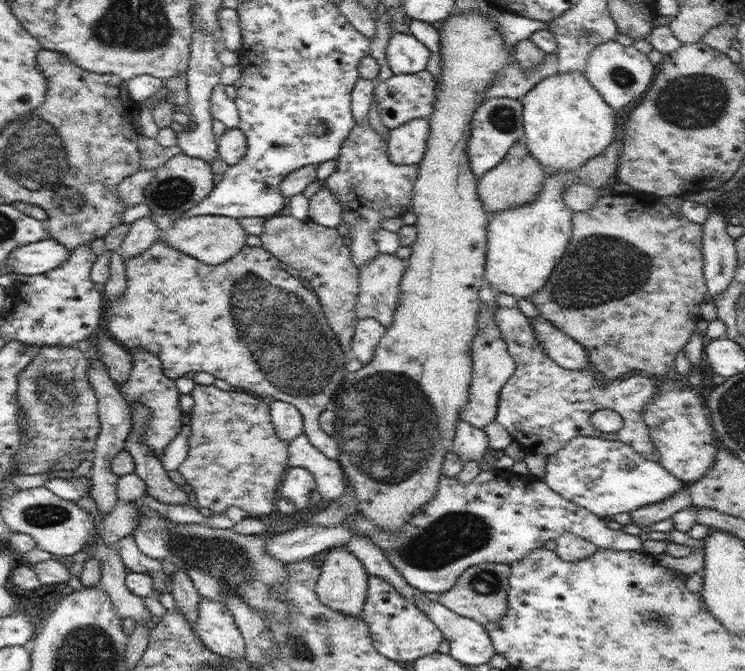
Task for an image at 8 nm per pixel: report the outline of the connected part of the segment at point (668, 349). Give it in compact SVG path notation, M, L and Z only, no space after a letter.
M636 190L625 195L601 196L588 210L573 212L571 223L572 237L565 253L556 263L546 284L529 299L535 304L542 317L549 320L558 330L565 332L585 348L598 376L602 376L603 379L612 380L626 374L626 372L632 372L632 370L645 370L648 374L658 376L662 376L666 372L670 375L674 374L676 354L688 344L690 336L697 330L696 324L698 324L699 319L702 319L701 304L707 295L707 286L703 275L703 225L688 220L682 213L677 215L672 212L668 205L657 196Z

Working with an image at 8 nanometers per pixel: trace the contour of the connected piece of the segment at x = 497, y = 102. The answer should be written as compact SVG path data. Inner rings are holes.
M490 98L485 100L482 104L479 104L472 117L470 132L467 153L472 172L479 179L491 168L498 166L508 154L512 145L522 136L525 136L522 101L512 98Z

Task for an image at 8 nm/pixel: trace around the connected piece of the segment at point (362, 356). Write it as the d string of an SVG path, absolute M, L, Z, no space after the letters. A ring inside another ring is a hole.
M365 318L358 319L354 327L351 350L354 351L362 364L367 365L374 356L377 344L386 332L386 327L382 326L379 320Z

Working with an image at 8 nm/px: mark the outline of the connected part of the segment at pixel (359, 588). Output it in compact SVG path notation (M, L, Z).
M346 545L331 548L325 560L319 563L321 574L316 582L317 597L330 608L347 615L358 616L363 612L367 597L368 574L359 558L347 549Z

